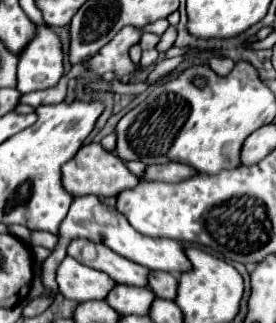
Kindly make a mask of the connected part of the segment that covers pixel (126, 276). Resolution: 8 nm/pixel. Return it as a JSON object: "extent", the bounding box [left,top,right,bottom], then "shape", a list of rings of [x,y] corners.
{"extent":[68,239,150,287],"shape":[[[74,239],[68,245],[68,255],[74,257],[82,265],[108,273],[120,285],[148,287],[150,269],[146,269],[138,263],[132,263],[126,257],[120,257],[118,253],[110,251],[106,245],[92,243],[88,239]]]}

